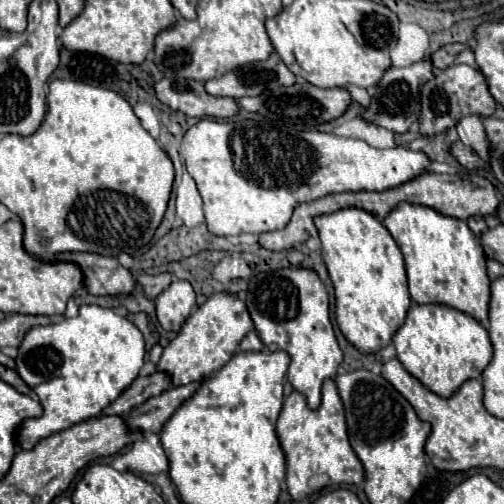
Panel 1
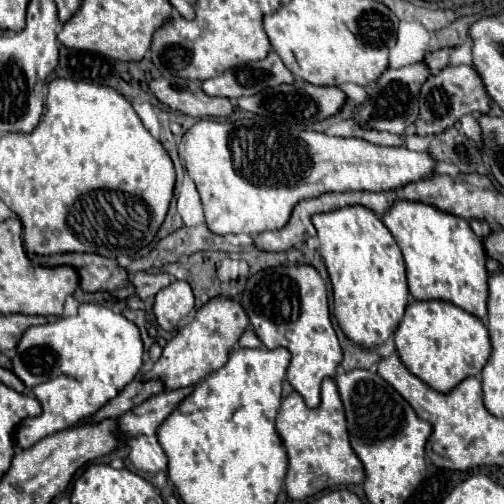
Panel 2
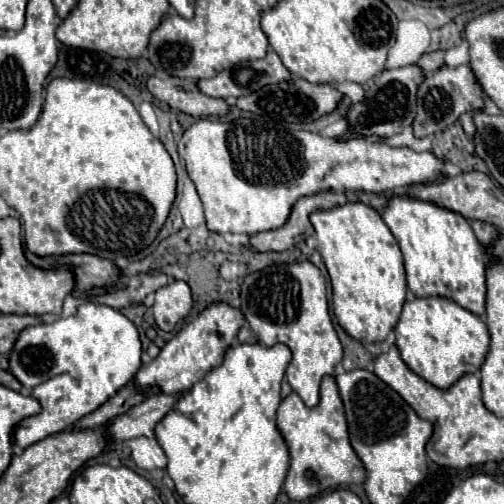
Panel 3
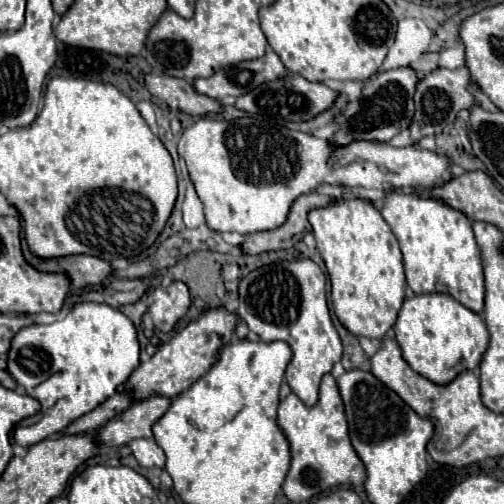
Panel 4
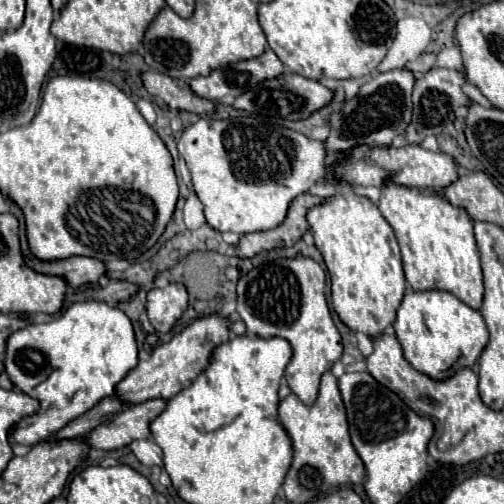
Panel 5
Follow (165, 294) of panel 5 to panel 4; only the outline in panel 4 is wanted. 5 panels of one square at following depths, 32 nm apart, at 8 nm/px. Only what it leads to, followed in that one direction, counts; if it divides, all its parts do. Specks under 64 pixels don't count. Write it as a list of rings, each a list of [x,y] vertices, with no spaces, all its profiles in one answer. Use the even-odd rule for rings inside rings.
[[[172,282],[164,288],[152,290],[152,304],[150,304],[150,316],[154,320],[154,326],[162,332],[170,332],[176,322],[186,316],[190,308],[190,290],[184,282]]]

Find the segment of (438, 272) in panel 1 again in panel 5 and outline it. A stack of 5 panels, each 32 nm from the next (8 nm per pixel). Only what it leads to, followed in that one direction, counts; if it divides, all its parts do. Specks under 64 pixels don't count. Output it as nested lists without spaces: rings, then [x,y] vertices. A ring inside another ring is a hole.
[[[386,182],[386,186],[382,186],[380,212],[396,234],[406,282],[412,290],[424,292],[424,288],[444,288],[470,308],[480,310],[484,298],[480,252],[474,240],[472,220],[462,208],[452,206],[436,192],[422,192],[418,188]]]

